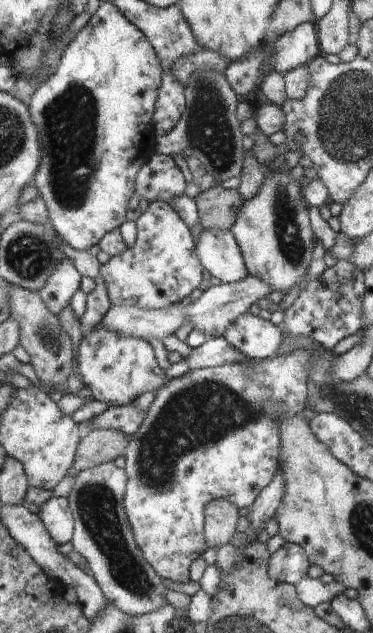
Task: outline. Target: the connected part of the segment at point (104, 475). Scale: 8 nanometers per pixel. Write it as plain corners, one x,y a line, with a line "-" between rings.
114,461
102,463
95,467
84,469
75,477
75,484
67,499
72,516
76,520
71,540
74,552
78,552
90,567
90,574
102,589
104,596
110,603
115,604
122,612
137,617
151,613
168,604
164,595
168,588
162,579
145,559
143,552
136,544
133,530
123,505
127,476
125,469
114,465

